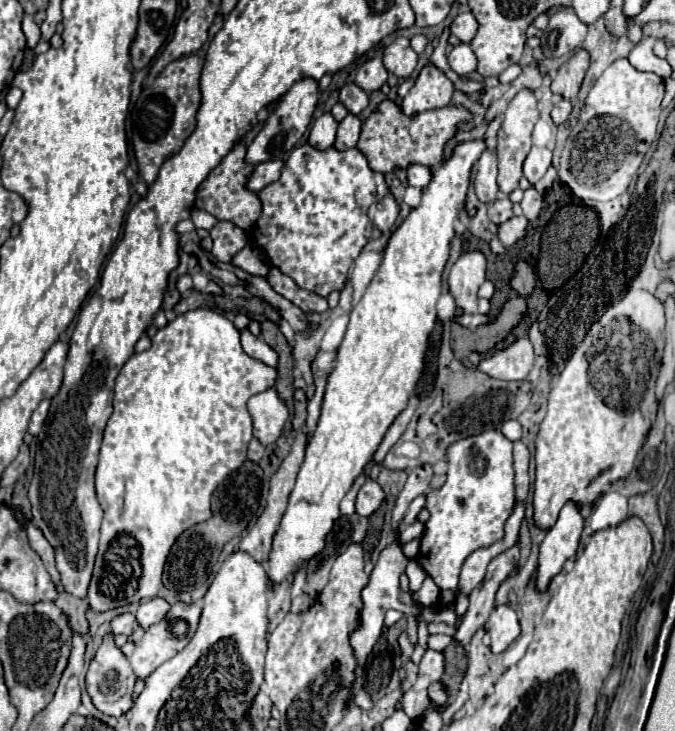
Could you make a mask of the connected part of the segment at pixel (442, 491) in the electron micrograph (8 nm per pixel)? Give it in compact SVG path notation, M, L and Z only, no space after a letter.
M490 429L480 435L472 435L466 439L460 439L452 443L446 451L448 459L448 475L446 483L440 489L430 489L426 493L426 509L430 511L430 519L424 525L424 535L420 543L420 551L416 561L424 567L424 571L434 579L434 583L440 587L440 603L442 607L450 605L454 601L454 591L460 575L460 567L464 559L480 549L490 547L492 543L500 541L504 537L504 523L510 517L514 509L514 469L512 469L512 441L508 441L502 431Z

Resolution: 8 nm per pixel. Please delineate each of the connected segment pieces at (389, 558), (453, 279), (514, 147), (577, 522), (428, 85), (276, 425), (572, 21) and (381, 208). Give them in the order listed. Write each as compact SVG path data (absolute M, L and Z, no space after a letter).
M394 541L390 547L386 547L386 549L382 551L382 555L380 555L380 559L378 559L378 563L376 563L372 575L370 575L370 583L368 583L366 589L362 591L364 609L362 609L362 615L360 615L360 625L358 625L358 629L356 629L356 631L352 633L352 637L350 637L350 643L352 643L354 653L356 653L356 659L358 659L358 669L356 669L358 679L356 679L354 687L352 687L352 699L354 699L354 703L356 703L358 707L362 707L362 709L370 709L374 706L373 701L371 698L368 698L367 693L358 690L358 681L363 679L364 661L366 661L366 657L370 655L372 647L376 645L376 641L378 641L378 637L380 637L380 633L382 633L382 627L384 627L384 613L386 613L388 609L398 609L398 611L412 616L416 616L420 613L420 607L414 605L414 603L406 605L400 603L400 599L398 599L398 595L400 595L398 577L400 577L400 573L406 569L406 565L408 565L408 559L404 557L400 545Z
M480 251L462 253L452 265L448 275L448 287L456 305L468 313L478 313L478 287L486 281L486 257Z
M522 89L508 105L500 131L498 131L498 145L496 145L496 153L498 153L498 187L502 193L512 193L518 187L518 181L522 177L522 163L532 147L530 135L532 135L532 127L538 121L540 113L538 113L538 105L534 99L534 93L530 89Z
M566 503L560 511L556 525L546 533L540 553L538 553L538 567L534 575L534 587L538 593L544 593L554 575L558 575L568 559L574 559L580 533L584 521L580 509L574 503Z
M426 65L420 71L414 87L402 99L400 109L406 117L412 117L412 115L428 111L428 109L446 107L452 99L452 93L454 93L452 81L440 69Z
M274 389L262 391L248 401L248 411L254 421L254 437L266 447L272 445L280 433L284 423L288 421L288 407L276 395Z
M558 9L550 15L548 27L540 37L540 47L546 59L558 59L582 45L588 27L576 19L572 9Z
M386 195L384 199L380 199L378 203L374 203L370 209L368 209L368 217L372 219L372 223L384 233L384 231L390 231L396 223L396 217L398 217L398 205L394 201L392 195Z

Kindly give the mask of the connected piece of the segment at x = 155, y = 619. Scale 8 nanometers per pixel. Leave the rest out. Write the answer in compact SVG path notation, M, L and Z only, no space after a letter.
M154 597L154 599L148 599L148 601L142 601L138 611L136 611L136 619L140 623L140 627L146 631L150 625L156 625L160 623L160 619L164 619L164 615L170 611L170 605L160 599L160 597Z

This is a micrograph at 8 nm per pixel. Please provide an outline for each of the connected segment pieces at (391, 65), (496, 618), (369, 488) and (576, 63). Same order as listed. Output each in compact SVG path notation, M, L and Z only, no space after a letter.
M398 37L384 49L382 61L384 61L384 67L390 73L394 73L398 79L406 79L416 69L418 55L410 47L410 39L408 37Z
M498 605L486 623L486 631L490 635L490 649L492 653L502 653L508 645L520 635L520 625L516 611L508 605Z
M366 479L366 483L362 485L362 489L358 491L358 497L356 497L356 513L370 517L382 505L382 501L384 501L382 487L376 481Z
M580 49L576 51L560 69L556 79L552 81L550 89L556 95L562 95L564 99L574 99L578 95L578 89L582 85L582 79L586 75L586 69L590 65L590 55L588 51Z

